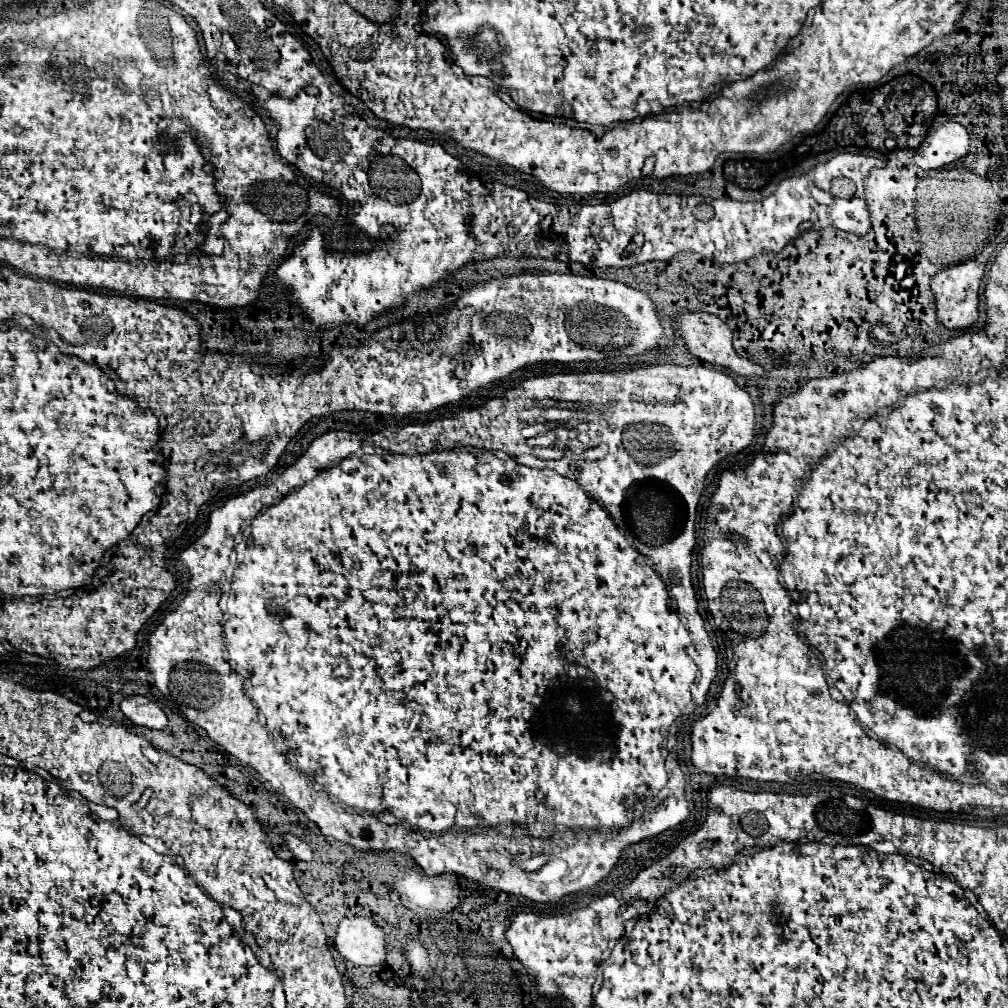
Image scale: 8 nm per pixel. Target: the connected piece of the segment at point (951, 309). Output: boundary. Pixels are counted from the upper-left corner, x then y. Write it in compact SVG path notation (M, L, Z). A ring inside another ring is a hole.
M974 260L956 264L956 266L948 266L944 270L940 270L934 278L932 278L932 292L936 296L936 312L940 322L950 328L950 330L966 330L972 328L978 322L978 290L980 290L980 282L984 276L984 266L976 264Z

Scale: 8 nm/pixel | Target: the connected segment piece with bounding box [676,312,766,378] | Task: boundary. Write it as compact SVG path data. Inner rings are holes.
M682 312L676 316L676 322L678 322L678 328L686 340L686 346L688 350L700 358L702 362L708 362L708 364L716 364L716 366L722 366L722 368L728 368L740 376L746 376L746 378L766 378L766 370L758 364L754 364L752 360L740 356L738 352L734 352L734 346L732 346L732 332L730 328L718 318L718 316L712 316L712 314L704 314L704 312Z

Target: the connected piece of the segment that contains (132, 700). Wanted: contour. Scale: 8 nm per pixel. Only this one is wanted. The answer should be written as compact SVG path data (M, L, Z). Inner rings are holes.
M128 696L120 702L120 710L122 714L138 724L138 726L146 726L146 728L156 728L156 730L164 730L166 728L166 714L162 712L162 708L144 698L144 696Z

